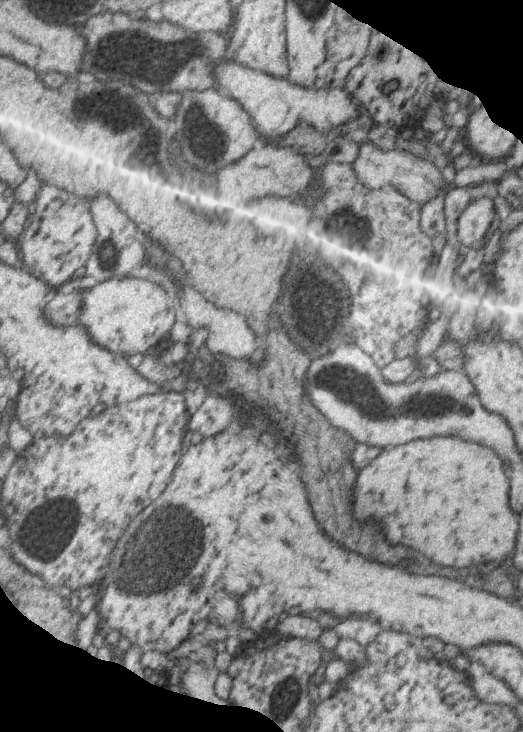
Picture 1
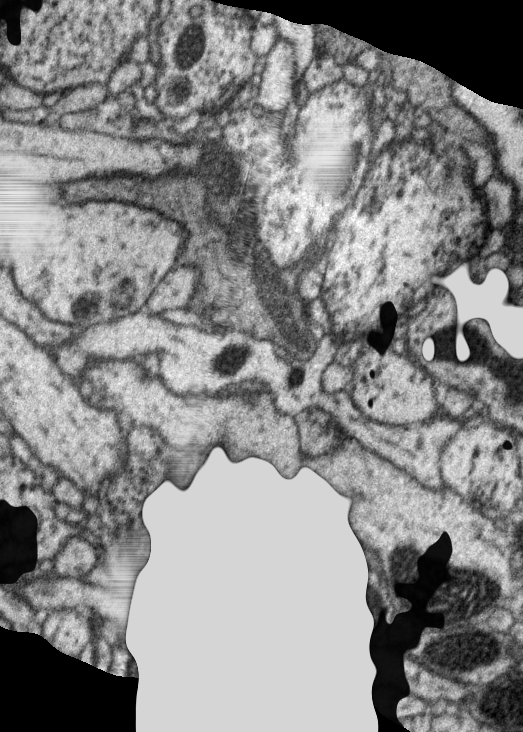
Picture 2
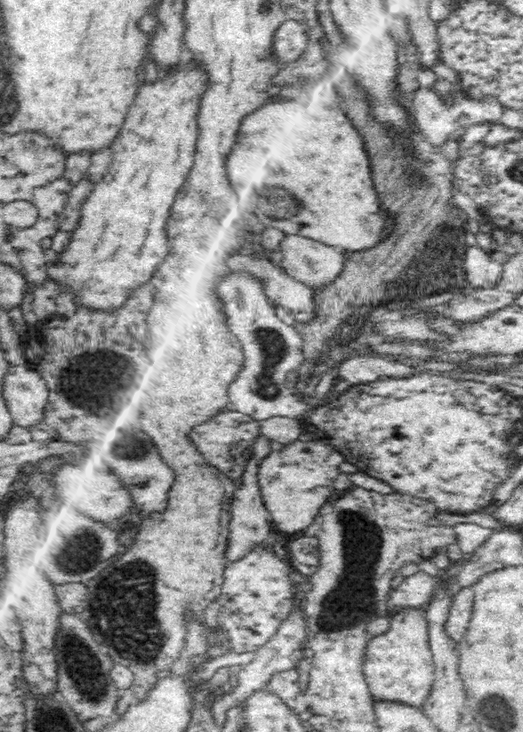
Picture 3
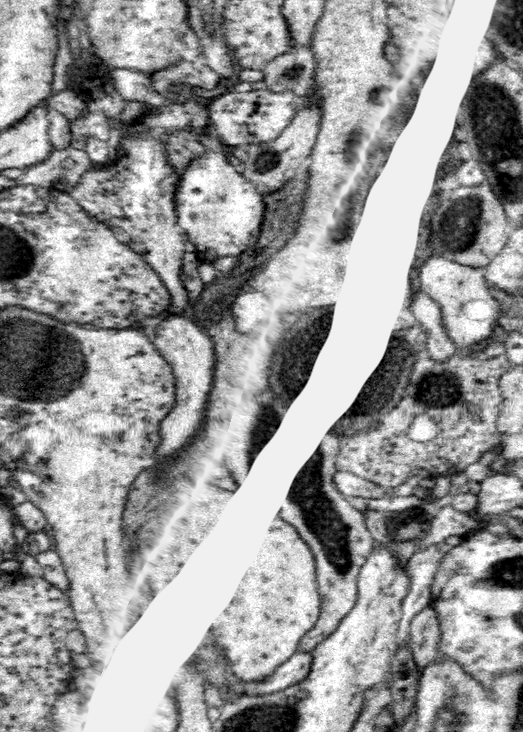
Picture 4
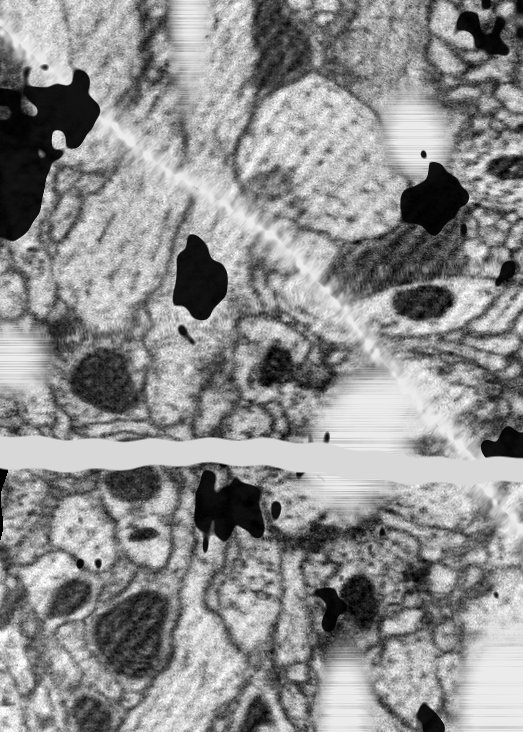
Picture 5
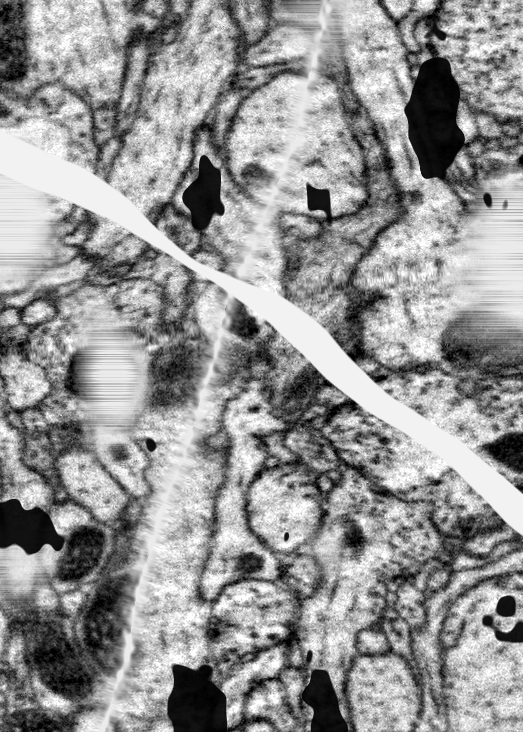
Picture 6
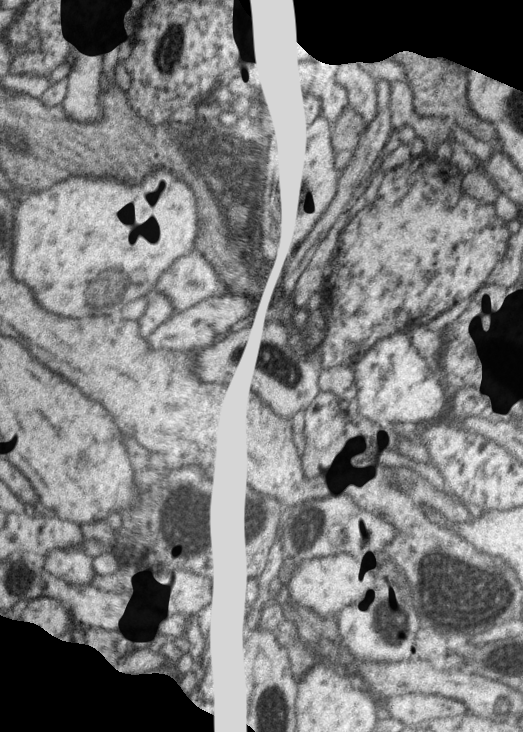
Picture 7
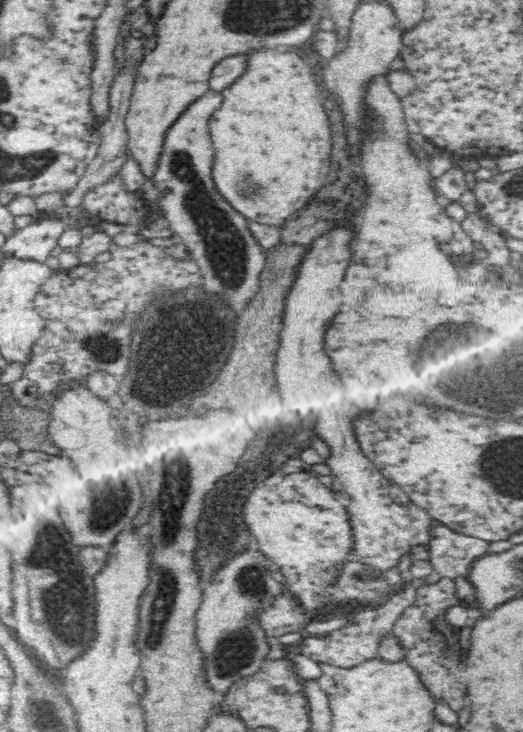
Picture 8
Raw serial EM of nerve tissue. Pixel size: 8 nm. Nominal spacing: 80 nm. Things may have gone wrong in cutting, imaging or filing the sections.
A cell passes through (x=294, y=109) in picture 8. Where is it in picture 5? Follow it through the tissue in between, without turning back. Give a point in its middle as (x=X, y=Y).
(x=313, y=149)

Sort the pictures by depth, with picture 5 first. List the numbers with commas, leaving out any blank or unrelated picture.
5, 7, 3, 2, 6, 1, 4, 8

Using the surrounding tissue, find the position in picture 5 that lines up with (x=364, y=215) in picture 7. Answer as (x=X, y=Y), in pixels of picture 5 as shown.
(x=431, y=367)

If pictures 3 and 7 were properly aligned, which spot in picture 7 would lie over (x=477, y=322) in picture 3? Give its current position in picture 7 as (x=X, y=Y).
(x=323, y=158)

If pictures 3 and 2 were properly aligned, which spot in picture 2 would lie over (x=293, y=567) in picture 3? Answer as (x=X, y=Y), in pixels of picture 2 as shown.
(x=462, y=420)

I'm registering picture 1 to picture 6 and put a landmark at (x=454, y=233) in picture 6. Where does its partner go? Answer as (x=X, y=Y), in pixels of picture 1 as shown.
(x=270, y=581)

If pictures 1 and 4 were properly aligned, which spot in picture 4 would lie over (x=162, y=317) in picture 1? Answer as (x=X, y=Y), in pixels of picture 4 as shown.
(x=233, y=246)

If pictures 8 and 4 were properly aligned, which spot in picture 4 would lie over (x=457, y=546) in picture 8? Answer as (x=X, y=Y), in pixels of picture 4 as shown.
(x=60, y=175)

